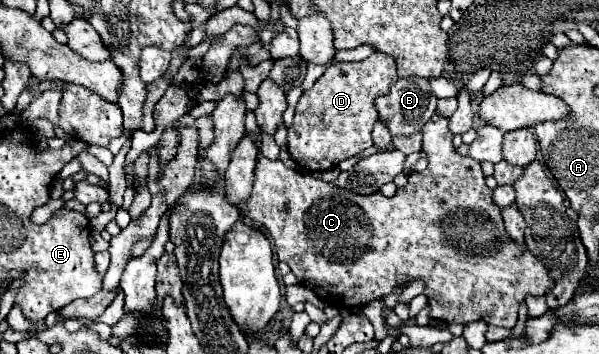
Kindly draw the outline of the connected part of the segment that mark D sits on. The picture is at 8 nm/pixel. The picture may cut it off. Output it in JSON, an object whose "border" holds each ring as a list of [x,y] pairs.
{"border":[[[374,52],[362,62],[330,64],[316,84],[298,100],[292,126],[288,128],[288,152],[292,160],[310,172],[324,172],[370,148],[374,144],[372,126],[378,118],[374,98],[387,94],[396,80],[396,62],[382,52]]]}

